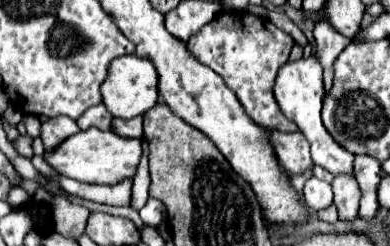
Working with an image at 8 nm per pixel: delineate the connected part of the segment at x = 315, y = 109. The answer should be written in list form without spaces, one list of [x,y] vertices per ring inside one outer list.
[[[315,56],[299,58],[295,62],[289,60],[285,66],[279,68],[273,92],[275,92],[277,104],[281,106],[281,112],[291,122],[295,122],[301,128],[301,132],[305,134],[305,138],[309,140],[311,156],[313,156],[315,166],[321,166],[321,168],[329,170],[333,176],[339,176],[339,174],[353,176],[353,160],[355,160],[355,156],[349,154],[345,148],[341,148],[329,136],[329,132],[325,130],[325,126],[321,122],[321,100],[325,96],[325,90],[323,90],[323,68],[321,68],[319,60]]]

